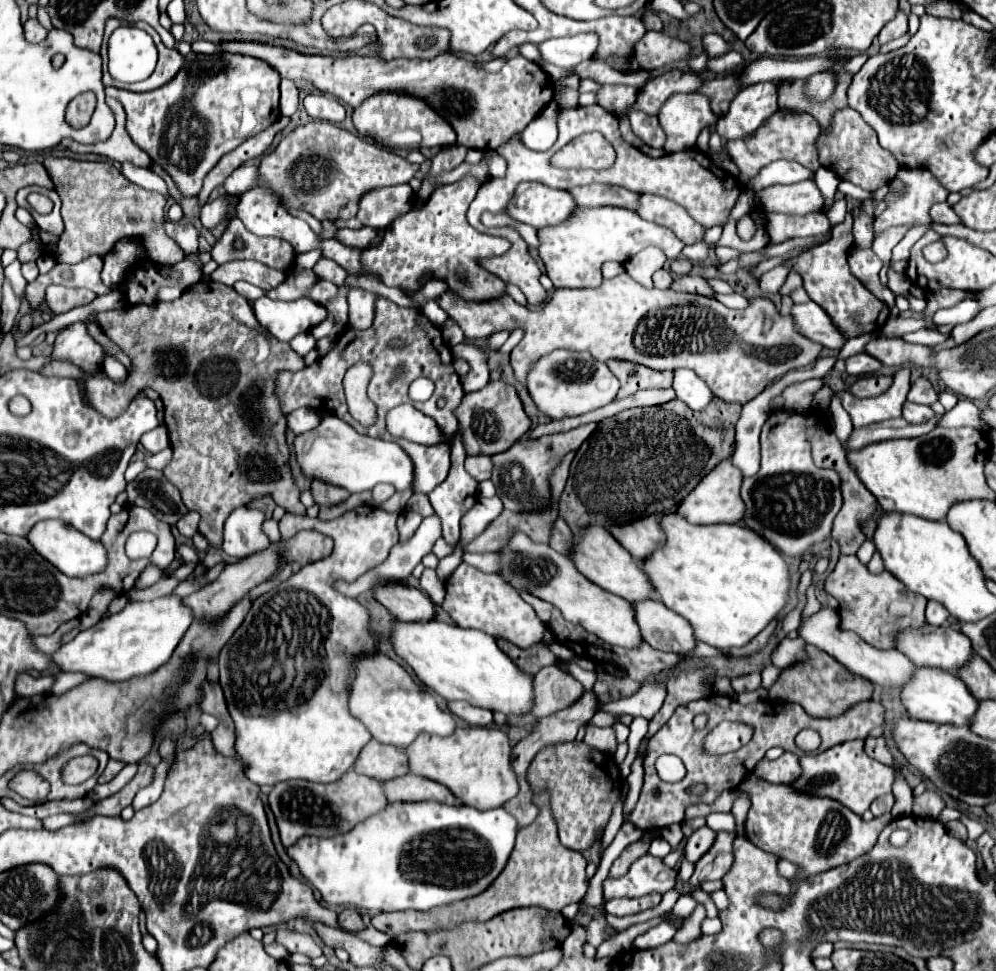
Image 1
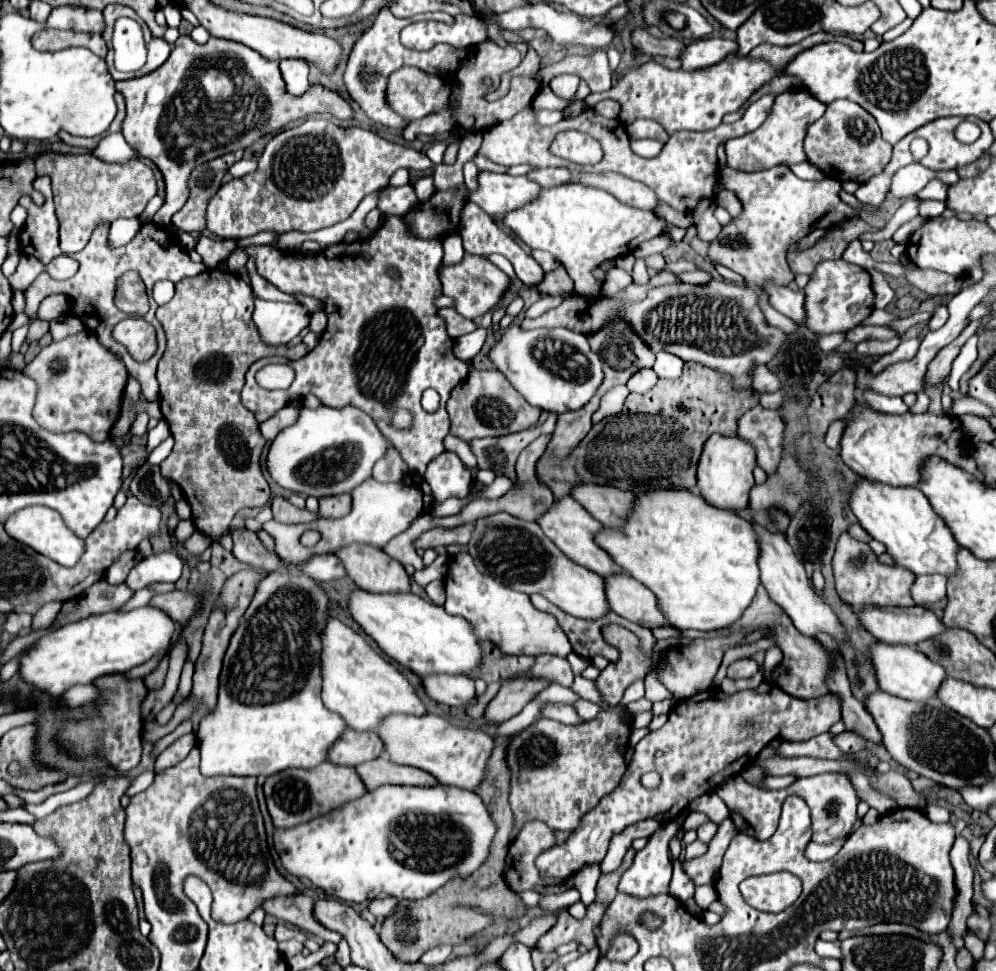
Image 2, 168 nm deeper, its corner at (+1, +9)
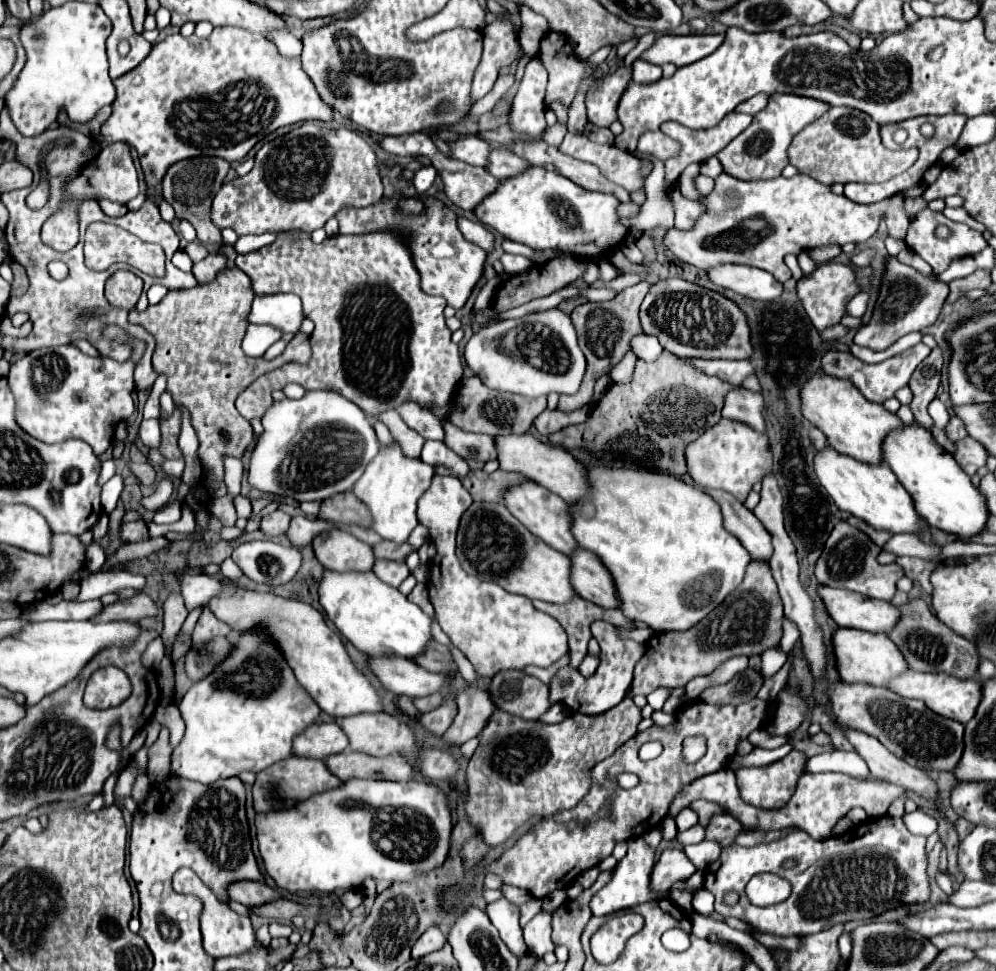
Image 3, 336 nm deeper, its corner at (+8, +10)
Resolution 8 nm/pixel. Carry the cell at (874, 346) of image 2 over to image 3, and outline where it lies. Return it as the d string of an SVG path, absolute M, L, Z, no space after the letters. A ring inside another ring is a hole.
M889 255L885 261L885 271L879 285L879 297L875 301L873 315L867 325L863 325L857 335L855 343L861 347L869 347L873 351L883 351L891 347L899 337L911 333L911 331L923 331L931 327L949 295L947 283L939 281L935 275L923 275L917 269L901 263L897 255Z

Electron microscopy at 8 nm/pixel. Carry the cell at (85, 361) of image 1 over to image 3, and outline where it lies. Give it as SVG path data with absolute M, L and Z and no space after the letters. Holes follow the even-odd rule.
M115 325L105 329L105 337L131 343L135 349L133 359L119 363L105 357L89 357L75 345L61 345L31 351L11 365L7 381L17 401L15 421L25 433L43 443L81 439L93 447L95 455L103 455L109 449L115 425L135 409L131 397L135 389L133 373L145 343L129 337Z

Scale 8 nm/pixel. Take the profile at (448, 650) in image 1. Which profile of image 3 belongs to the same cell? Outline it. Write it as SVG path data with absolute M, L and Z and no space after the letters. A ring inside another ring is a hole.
M325 571L325 577L319 585L319 601L325 609L329 621L345 635L359 651L367 655L399 655L399 657L417 657L427 649L427 643L431 641L431 619L405 595L399 593L399 589L383 583L375 573L333 573Z

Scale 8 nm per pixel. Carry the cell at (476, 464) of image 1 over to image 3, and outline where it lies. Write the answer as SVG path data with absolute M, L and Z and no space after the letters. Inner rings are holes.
M405 401L405 405L401 405L401 409L397 409L397 413L423 439L443 441L443 437L445 437L443 423L429 409L421 409L421 405L413 405L413 401Z

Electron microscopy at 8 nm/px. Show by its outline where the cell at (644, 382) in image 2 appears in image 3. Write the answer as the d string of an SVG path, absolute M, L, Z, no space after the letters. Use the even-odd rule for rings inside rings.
M627 353L625 359L621 359L621 361L613 367L613 373L609 373L611 379L613 379L613 381L619 381L619 383L625 383L625 381L633 375L635 361L637 361L637 357L635 357L633 353Z

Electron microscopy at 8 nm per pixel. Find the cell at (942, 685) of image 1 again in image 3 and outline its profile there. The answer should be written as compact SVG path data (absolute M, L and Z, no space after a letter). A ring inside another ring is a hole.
M839 627L831 635L833 641L833 655L835 655L835 669L845 683L869 683L887 687L889 679L907 671L907 663L901 651L893 645L893 641L885 633L869 633L869 631L855 631Z

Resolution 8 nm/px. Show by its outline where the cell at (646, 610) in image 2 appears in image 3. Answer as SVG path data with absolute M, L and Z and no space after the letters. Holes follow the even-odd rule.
M577 547L577 553L573 553L571 557L571 569L573 573L569 577L573 581L573 589L583 599L607 609L619 607L613 579L595 553Z

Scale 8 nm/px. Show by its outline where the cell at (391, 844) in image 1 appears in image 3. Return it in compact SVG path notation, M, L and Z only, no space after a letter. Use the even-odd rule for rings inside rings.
M351 777L349 781L343 781L337 789L317 793L297 805L293 809L279 809L273 813L257 813L255 815L255 827L257 827L257 843L259 843L259 853L265 863L265 871L277 887L289 891L289 893L301 893L301 891L321 891L321 893L337 893L337 891L347 891L347 889L359 889L361 881L365 877L375 877L375 879L385 879L385 881L409 881L417 873L431 871L439 867L447 859L449 851L449 837L451 837L451 809L447 805L447 793L437 789L435 785L423 783L423 781L373 781L373 779L357 779Z

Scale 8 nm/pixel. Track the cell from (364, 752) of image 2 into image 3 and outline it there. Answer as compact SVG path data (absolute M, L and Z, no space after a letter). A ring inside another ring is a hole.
M313 723L305 733L299 733L293 739L293 753L301 757L313 757L313 759L325 759L327 755L341 753L349 745L349 739L345 737L339 723Z

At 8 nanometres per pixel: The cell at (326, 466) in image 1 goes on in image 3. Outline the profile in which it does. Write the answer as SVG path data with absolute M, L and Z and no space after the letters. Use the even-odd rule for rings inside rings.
M307 391L301 399L273 401L265 411L263 433L251 453L247 481L253 489L297 501L323 501L351 491L367 463L377 455L379 441L371 421L339 393Z

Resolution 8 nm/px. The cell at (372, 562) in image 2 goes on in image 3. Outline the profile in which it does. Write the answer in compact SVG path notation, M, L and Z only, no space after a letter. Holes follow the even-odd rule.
M331 529L313 539L315 557L325 569L331 571L371 571L375 557L369 545L345 533L341 529Z

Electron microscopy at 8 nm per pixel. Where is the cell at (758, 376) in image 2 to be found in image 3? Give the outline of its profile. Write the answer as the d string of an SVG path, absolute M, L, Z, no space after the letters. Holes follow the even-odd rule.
M685 359L695 369L701 369L705 375L721 377L731 385L741 385L747 375L753 373L753 365L749 361L729 361L729 359Z

